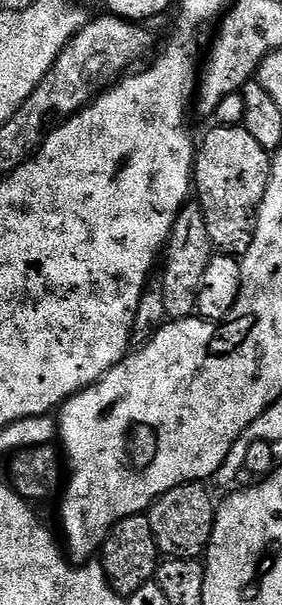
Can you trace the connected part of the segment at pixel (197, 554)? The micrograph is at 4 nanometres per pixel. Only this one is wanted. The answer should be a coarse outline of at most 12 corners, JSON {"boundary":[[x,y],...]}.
{"boundary":[[199,482],[151,505],[164,557],[198,560],[211,542],[216,501]]}

